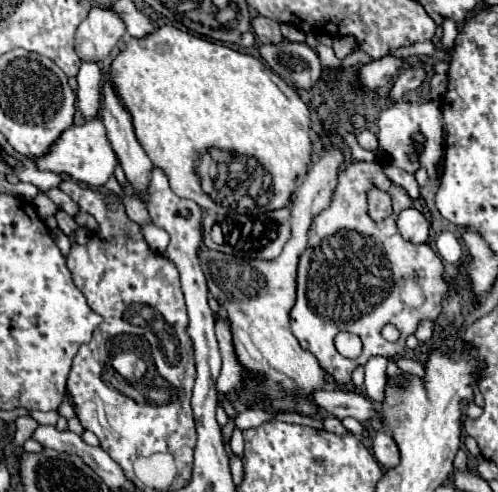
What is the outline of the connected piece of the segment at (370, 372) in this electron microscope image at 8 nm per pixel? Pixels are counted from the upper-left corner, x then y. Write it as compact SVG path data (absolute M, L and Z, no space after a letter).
M374 356L368 360L366 368L366 382L364 382L364 390L368 394L370 400L374 402L382 402L382 392L386 388L386 364L388 360L382 356Z

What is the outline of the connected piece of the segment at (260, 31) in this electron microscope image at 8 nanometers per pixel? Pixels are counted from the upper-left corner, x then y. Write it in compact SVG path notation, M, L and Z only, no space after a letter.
M254 16L252 18L252 30L256 34L256 38L262 44L278 44L282 42L282 34L280 34L280 24L276 20L270 20L266 16Z

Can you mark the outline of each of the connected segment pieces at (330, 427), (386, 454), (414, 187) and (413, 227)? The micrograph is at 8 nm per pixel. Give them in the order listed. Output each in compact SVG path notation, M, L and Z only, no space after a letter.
M326 416L322 422L324 422L326 432L334 432L334 434L340 434L340 436L348 434L348 430L342 426L342 422L338 418L334 418L334 416Z
M378 432L372 444L374 456L380 462L380 466L384 468L394 468L400 462L400 452L398 446L394 444L394 438L388 432Z
M388 164L383 166L383 171L386 176L390 176L390 182L392 182L392 184L398 184L400 188L404 188L406 194L408 194L412 200L418 200L418 198L420 198L420 190L418 190L418 184L416 184L414 174L397 171L395 166L388 167Z
M416 208L402 210L398 214L398 222L396 224L398 224L398 230L400 230L400 234L402 234L404 240L410 240L412 244L424 244L424 242L428 242L430 224L424 218L424 214L418 212Z

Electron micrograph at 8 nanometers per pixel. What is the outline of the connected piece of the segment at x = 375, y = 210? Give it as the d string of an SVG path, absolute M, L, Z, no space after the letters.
M370 188L370 192L368 192L368 216L374 222L382 222L390 214L392 214L390 194L382 192L380 188Z

